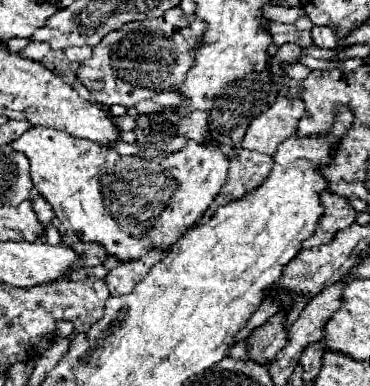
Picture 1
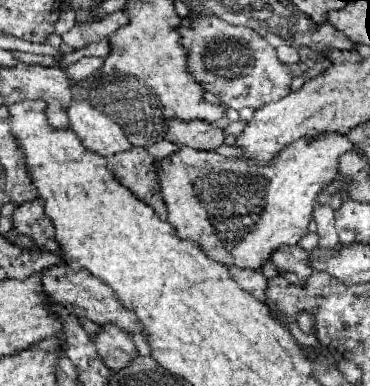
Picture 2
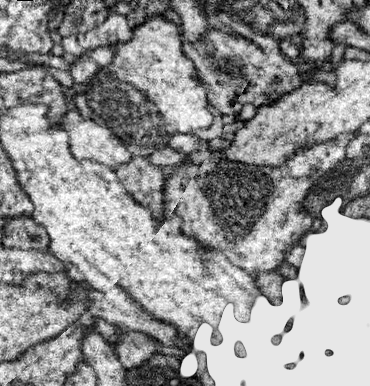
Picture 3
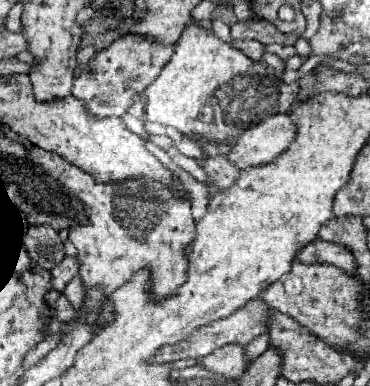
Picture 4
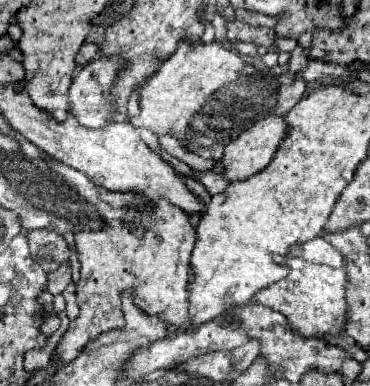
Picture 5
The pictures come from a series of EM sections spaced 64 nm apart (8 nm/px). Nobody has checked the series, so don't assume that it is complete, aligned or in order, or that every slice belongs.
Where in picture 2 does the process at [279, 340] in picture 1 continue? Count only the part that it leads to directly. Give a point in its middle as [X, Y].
[115, 347]

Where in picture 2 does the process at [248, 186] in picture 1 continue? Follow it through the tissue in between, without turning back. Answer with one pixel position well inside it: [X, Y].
[134, 169]

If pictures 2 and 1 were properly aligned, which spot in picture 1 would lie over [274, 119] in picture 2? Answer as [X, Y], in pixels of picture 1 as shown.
[95, 119]

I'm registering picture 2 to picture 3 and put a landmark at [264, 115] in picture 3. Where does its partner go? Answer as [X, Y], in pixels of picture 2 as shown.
[259, 122]

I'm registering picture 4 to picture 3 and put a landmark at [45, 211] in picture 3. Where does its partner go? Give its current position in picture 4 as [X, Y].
[319, 204]

